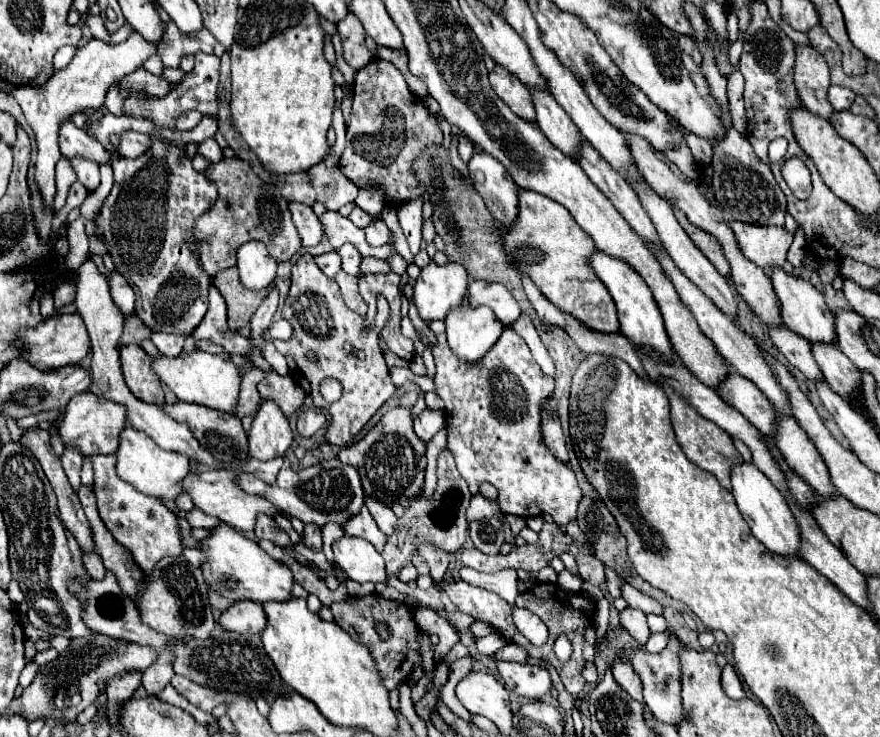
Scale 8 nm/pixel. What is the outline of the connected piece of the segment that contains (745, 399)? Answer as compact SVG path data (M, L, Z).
M731 371L717 385L717 395L733 409L737 409L747 421L751 421L759 431L771 435L771 421L775 421L775 411L767 397L745 377Z

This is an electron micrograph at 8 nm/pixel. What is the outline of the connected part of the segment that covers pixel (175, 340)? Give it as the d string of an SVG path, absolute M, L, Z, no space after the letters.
M153 333L151 341L159 349L159 353L167 357L177 357L183 351L187 335L169 335L169 333Z

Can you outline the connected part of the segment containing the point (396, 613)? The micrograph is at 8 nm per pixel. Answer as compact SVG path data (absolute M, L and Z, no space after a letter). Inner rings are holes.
M367 595L367 597L347 597L341 603L333 603L331 607L335 623L345 629L353 641L365 645L375 659L377 671L381 675L381 683L385 689L393 691L399 681L405 681L411 671L415 669L417 663L421 663L421 649L415 639L415 629L417 623L413 619L413 611L401 603L401 601L391 601L381 595ZM377 623L387 625L389 629L389 639L381 639L377 631Z

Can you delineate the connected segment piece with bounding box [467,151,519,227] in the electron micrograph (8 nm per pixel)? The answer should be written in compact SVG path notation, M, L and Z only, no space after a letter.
M473 153L471 161L467 163L469 177L475 189L481 193L487 209L493 217L503 225L511 225L517 215L517 191L519 187L511 181L511 175L495 157L489 153Z

